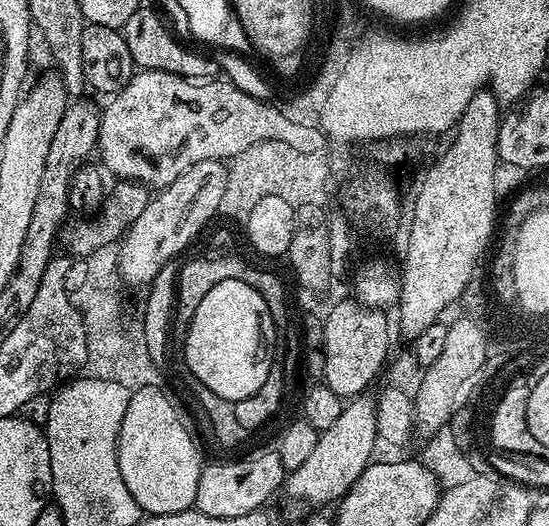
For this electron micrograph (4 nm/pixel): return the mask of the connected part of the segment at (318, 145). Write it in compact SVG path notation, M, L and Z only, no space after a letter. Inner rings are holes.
M142 69L135 72L128 85L115 92L107 103L100 115L97 146L103 168L109 174L114 173L115 178L152 189L169 186L196 163L229 160L258 142L282 141L303 153L323 153L327 150L328 137L321 126L290 115L289 119L280 108L273 107L273 102L249 96L227 79L195 81L164 73L163 70Z

